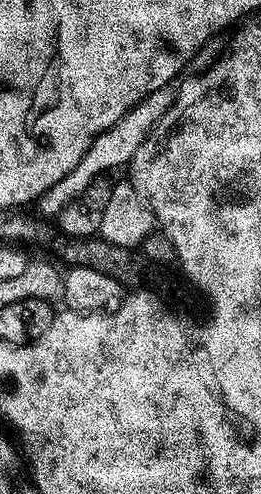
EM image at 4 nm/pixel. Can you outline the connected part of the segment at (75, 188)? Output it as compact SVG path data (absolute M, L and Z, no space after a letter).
M166 85L158 88L158 92L150 92L150 96L146 96L138 104L134 104L134 108L130 108L130 112L126 112L126 116L122 116L122 120L118 120L118 124L106 128L106 132L102 132L92 141L90 148L86 148L82 160L78 160L78 164L74 164L74 168L70 172L66 172L66 176L62 176L62 180L58 180L58 184L51 186L39 198L34 209L44 218L55 219L72 201L78 196L82 196L86 192L86 188L90 188L90 184L95 178L111 175L111 170L116 170L119 166L127 167L132 161L134 152L138 152L142 140L146 140L146 136L155 128L158 120L162 120L162 116L166 116L166 112L174 104L176 96L177 91L171 85Z

